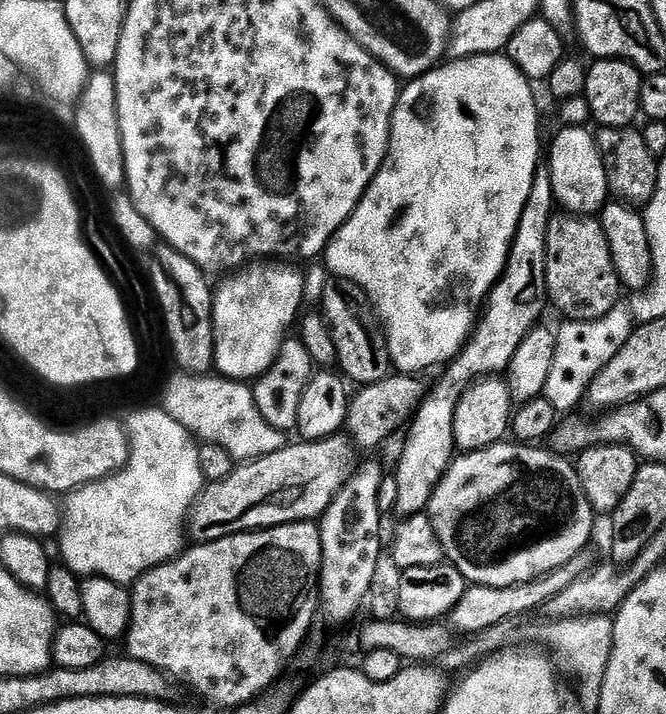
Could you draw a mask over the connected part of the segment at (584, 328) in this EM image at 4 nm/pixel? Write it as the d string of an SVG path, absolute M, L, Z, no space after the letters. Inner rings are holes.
M617 305L610 314L596 320L568 320L557 329L554 363L544 387L544 395L558 412L572 409L585 399L594 377L609 364L634 330L631 311Z

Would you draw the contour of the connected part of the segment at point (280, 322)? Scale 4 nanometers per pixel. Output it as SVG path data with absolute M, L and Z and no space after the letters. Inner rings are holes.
M260 262L255 266L245 267L229 275L225 279L229 280L220 289L215 289L212 301L212 329L216 331L214 368L221 377L233 381L252 382L263 376L264 371L275 362L280 352L280 346L286 339L284 331L292 323L297 323L301 315L300 303L304 300L304 280L294 269L287 268L284 264L287 263Z

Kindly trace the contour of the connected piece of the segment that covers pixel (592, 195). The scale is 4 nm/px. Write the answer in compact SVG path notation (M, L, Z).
M587 127L559 129L556 141L552 144L552 185L556 195L556 203L565 213L575 214L583 218L591 217L603 209L609 199L608 179L602 166L600 151L596 145L596 137Z

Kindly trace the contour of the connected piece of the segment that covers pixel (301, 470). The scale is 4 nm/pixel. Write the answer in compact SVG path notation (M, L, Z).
M344 434L328 436L324 440L299 443L289 443L287 447L276 453L266 454L264 457L241 463L222 482L208 484L190 513L191 539L193 536L193 541L207 542L233 536L239 532L275 528L278 524L319 521L327 508L332 505L337 494L357 474L358 465L356 466L355 452L357 449L354 447L353 441Z

